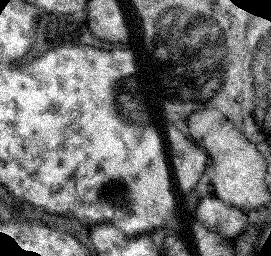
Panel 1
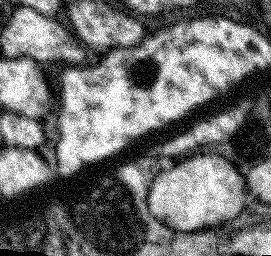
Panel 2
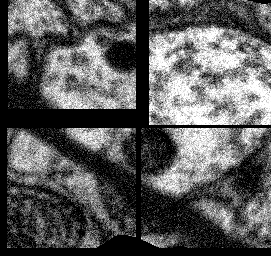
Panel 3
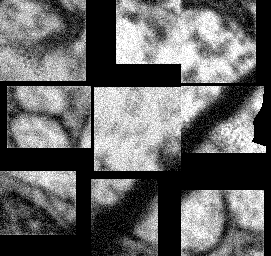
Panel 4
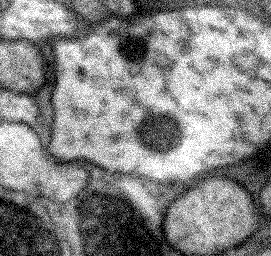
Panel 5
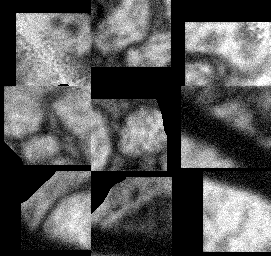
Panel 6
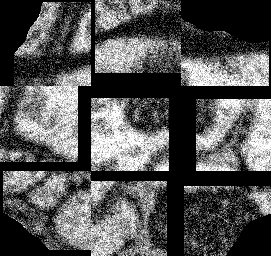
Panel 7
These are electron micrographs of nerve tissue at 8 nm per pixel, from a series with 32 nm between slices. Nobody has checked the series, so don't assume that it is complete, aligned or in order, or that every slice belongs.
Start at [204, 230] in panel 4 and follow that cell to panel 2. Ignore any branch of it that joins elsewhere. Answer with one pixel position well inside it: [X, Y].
[207, 192]

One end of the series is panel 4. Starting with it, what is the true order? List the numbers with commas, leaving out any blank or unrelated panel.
4, 7, 1, 2, 6, 3, 5

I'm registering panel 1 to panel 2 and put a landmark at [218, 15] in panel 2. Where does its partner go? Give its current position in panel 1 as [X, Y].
[16, 199]

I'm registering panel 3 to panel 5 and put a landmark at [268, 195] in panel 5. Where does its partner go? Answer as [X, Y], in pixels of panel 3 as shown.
[253, 210]

